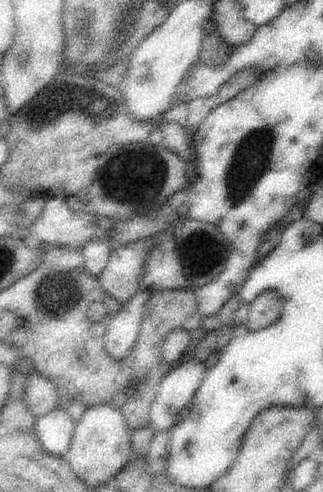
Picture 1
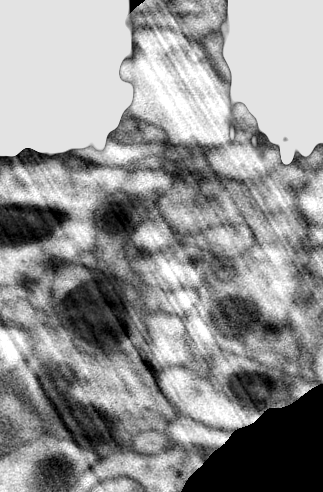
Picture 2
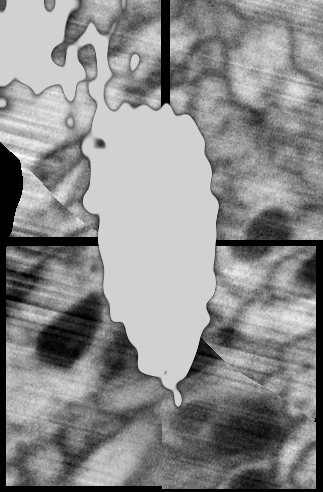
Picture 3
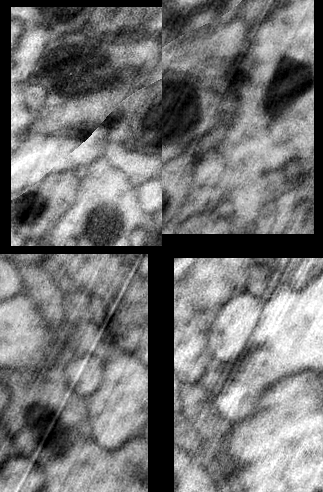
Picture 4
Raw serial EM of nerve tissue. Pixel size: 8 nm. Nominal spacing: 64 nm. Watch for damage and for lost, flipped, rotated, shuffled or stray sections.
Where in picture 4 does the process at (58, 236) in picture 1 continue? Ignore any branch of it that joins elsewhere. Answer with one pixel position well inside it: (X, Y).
(140, 168)

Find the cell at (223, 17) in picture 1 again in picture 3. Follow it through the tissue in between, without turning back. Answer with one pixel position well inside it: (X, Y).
(46, 463)

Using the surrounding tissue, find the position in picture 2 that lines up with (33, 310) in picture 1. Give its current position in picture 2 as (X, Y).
(259, 327)

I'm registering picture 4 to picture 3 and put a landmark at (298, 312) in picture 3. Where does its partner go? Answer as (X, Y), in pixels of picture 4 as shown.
(20, 172)

